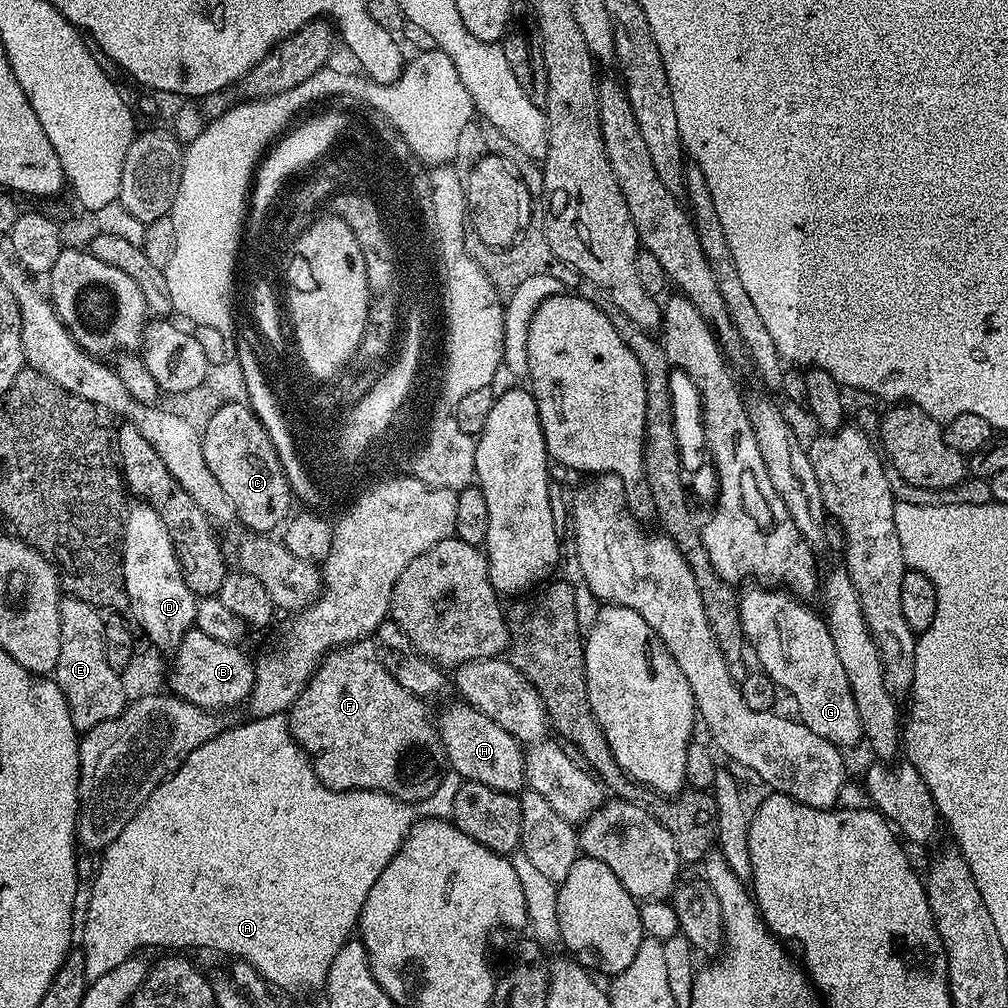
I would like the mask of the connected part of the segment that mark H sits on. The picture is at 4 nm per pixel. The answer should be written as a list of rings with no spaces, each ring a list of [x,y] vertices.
[[[457,703],[448,707],[436,722],[438,740],[448,758],[448,766],[463,781],[480,783],[500,792],[519,793],[525,785],[525,753],[521,743],[475,707]]]

